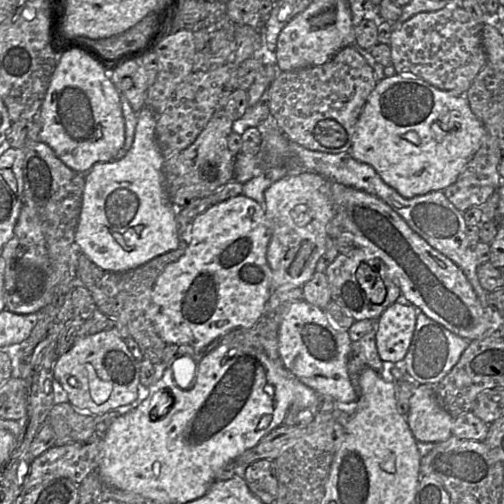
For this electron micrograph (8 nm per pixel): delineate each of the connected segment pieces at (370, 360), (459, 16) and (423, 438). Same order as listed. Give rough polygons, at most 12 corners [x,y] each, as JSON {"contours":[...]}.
{"contours":[[[375,329],[351,343],[348,373],[358,400],[366,367],[382,374]],[[463,7],[391,33],[392,66],[465,95],[488,62]],[[416,385],[406,421],[418,442],[453,435],[435,386]]]}

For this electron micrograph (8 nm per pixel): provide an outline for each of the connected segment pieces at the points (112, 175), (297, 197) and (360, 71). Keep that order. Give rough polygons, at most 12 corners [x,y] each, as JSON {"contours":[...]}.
{"contours":[[[156,114],[85,174],[75,243],[129,272],[180,246]],[[331,181],[267,188],[271,292],[303,287],[326,250]],[[352,45],[279,71],[270,115],[289,140],[348,152],[376,83]]]}

